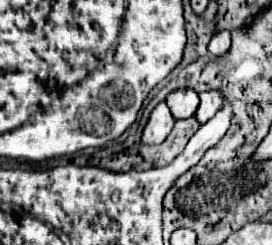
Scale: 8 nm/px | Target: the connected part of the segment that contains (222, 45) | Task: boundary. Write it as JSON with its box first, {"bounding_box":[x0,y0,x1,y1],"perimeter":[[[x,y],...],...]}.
{"bounding_box":[208,30,230,56],"perimeter":[[[222,30],[222,32],[214,34],[212,40],[210,40],[210,44],[208,44],[208,52],[210,52],[212,56],[222,56],[222,54],[226,54],[228,50],[230,50],[230,32]]]}

